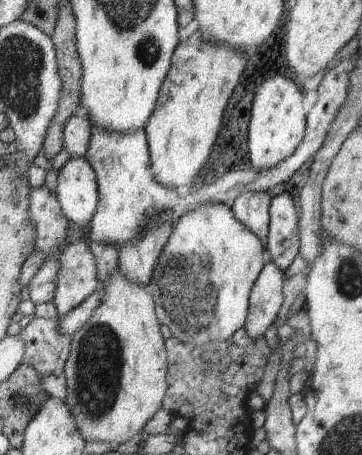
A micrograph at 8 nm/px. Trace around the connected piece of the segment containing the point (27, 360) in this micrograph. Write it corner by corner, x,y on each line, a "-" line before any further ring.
35,316
26,328
20,330
18,338
25,345
23,363
32,366
38,372
38,376
42,378
42,390
48,394
48,397
60,398
64,401
67,396
65,363
72,345
72,334
60,334
58,326
60,326
58,316
47,320

